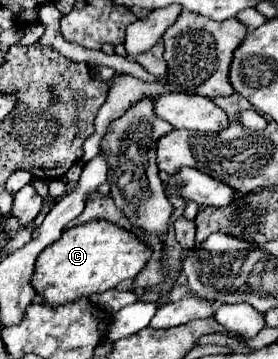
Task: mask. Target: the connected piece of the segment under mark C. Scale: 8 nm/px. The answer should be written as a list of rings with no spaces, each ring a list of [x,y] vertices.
[[[82,224],[68,228],[60,240],[40,252],[30,282],[44,304],[68,304],[72,300],[90,298],[92,294],[116,288],[124,280],[132,280],[146,266],[148,258],[150,250],[116,224]]]

